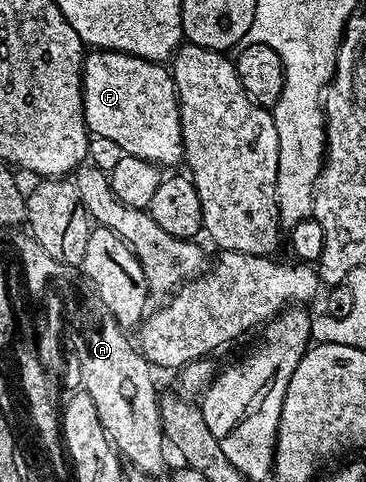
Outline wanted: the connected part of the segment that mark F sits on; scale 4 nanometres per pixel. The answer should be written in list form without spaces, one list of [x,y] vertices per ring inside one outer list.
[[[98,49],[86,56],[85,71],[81,74],[81,90],[85,96],[85,122],[92,136],[112,139],[127,157],[138,157],[162,167],[182,164],[185,148],[181,142],[181,105],[177,102],[172,72],[164,64],[130,53],[116,53],[113,49]]]

